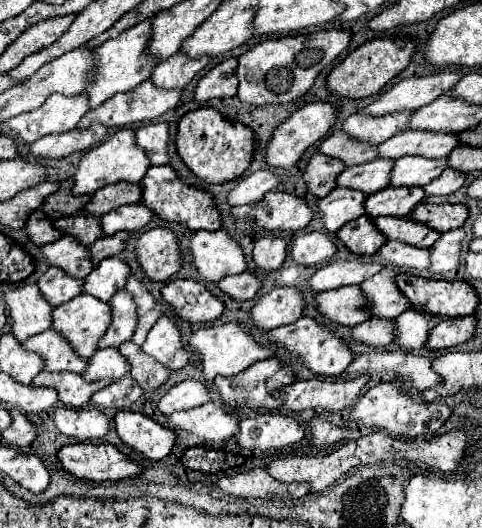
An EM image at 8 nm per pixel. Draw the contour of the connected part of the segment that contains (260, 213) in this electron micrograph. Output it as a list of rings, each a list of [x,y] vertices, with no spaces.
[[[280,191],[266,193],[264,199],[258,201],[258,203],[232,207],[232,215],[234,215],[234,221],[236,221],[234,239],[242,245],[250,265],[252,265],[252,247],[254,247],[254,241],[260,235],[274,233],[274,231],[288,231],[288,229],[298,231],[298,229],[304,229],[312,221],[312,209],[308,207],[308,203],[302,197],[290,195],[290,193],[280,193]]]

